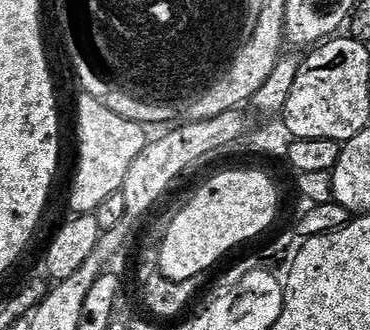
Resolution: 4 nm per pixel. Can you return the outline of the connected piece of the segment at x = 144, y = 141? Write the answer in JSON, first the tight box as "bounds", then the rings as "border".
{"bounds":[71,94,149,214],"border":[[[84,94],[79,98],[79,169],[71,184],[71,208],[75,214],[93,214],[110,195],[122,189],[133,158],[149,143],[149,132],[144,125],[113,114],[102,99]]]}

